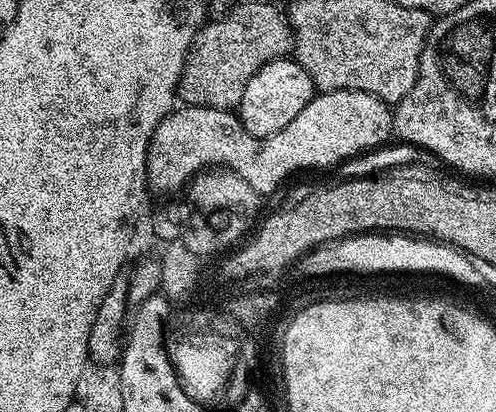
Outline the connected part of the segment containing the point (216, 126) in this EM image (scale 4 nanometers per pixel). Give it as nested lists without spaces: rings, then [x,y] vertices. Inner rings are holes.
[[[324,91],[316,94],[314,99],[281,129],[281,133],[273,133],[264,139],[253,137],[245,129],[234,110],[222,111],[212,107],[180,106],[172,110],[157,125],[151,138],[151,147],[147,151],[147,185],[154,191],[179,191],[190,184],[191,180],[204,169],[225,167],[237,173],[259,196],[271,195],[294,171],[311,171],[314,167],[335,167],[346,159],[354,157],[358,151],[367,151],[370,147],[379,147],[393,135],[393,111],[377,97],[360,91]]]

